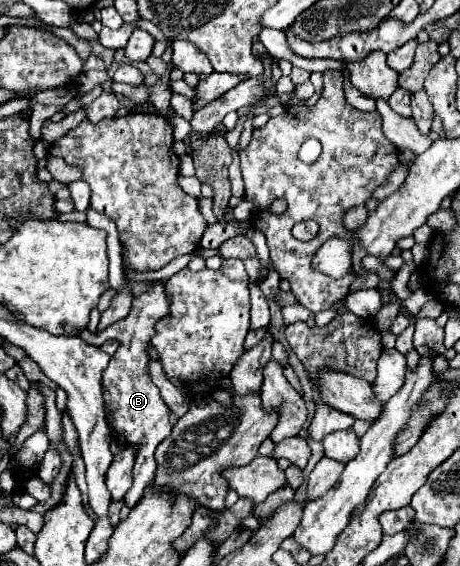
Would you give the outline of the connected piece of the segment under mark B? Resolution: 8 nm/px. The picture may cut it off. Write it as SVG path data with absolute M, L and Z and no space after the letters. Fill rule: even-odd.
M156 283L152 289L148 289L146 293L142 293L140 297L136 297L132 301L132 309L130 309L128 317L110 325L106 331L93 334L86 328L78 335L86 343L94 346L101 346L110 339L120 341L120 349L112 355L108 367L104 369L102 389L104 389L106 409L110 411L110 415L108 415L110 429L116 435L124 437L126 445L136 447L136 463L132 469L134 485L124 497L124 503L128 507L134 507L142 499L146 487L152 483L154 469L156 469L154 449L172 431L172 419L170 419L172 413L170 413L168 405L164 403L164 399L160 397L160 391L148 377L148 359L150 357L146 353L146 345L150 343L150 337L154 335L154 323L166 315L168 315L168 299L164 295L164 285Z

